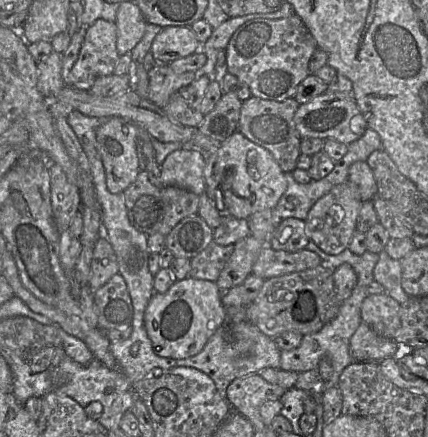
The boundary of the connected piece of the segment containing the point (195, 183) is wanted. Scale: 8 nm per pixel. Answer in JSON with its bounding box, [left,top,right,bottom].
[160,149,206,195]

